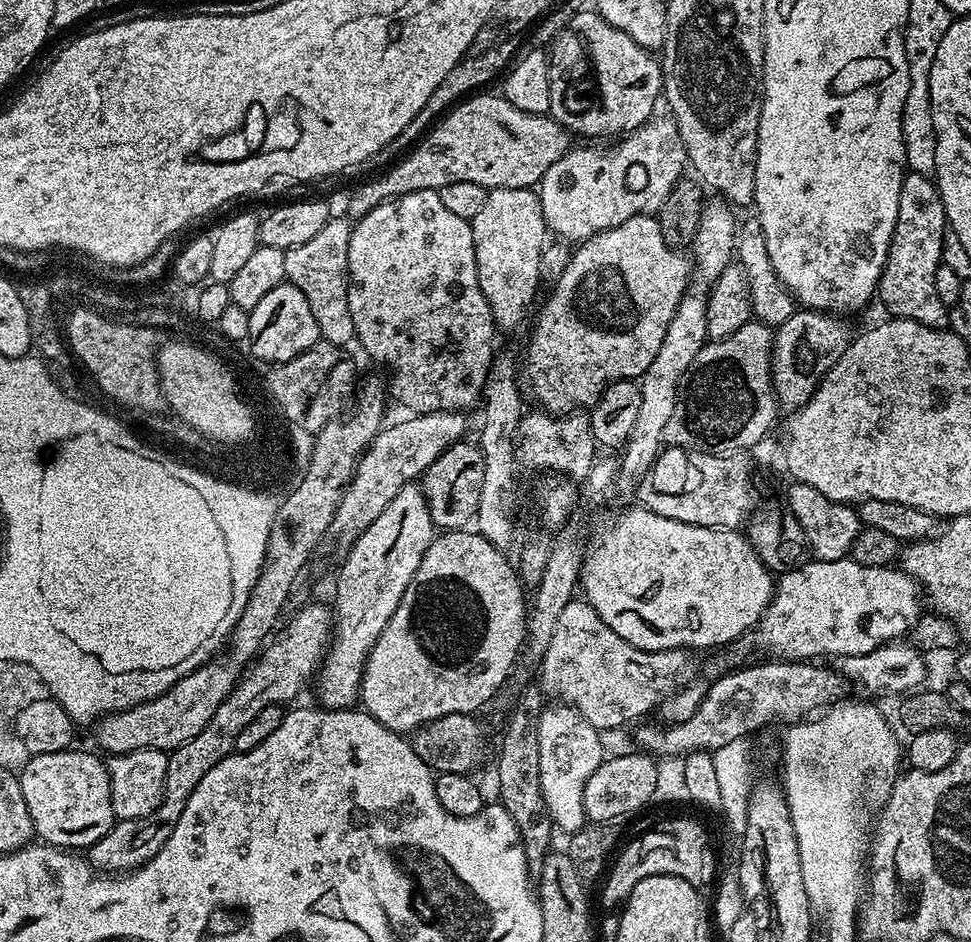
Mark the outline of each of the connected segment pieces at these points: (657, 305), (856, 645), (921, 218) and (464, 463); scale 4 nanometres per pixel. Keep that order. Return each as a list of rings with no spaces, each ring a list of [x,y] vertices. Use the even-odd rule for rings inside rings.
[[[655,215],[630,218],[622,226],[591,236],[577,248],[580,249],[557,278],[548,296],[548,305],[536,320],[524,360],[522,356],[523,387],[549,414],[587,409],[615,380],[636,380],[644,375],[662,347],[674,310],[678,310],[680,299],[688,291],[694,267],[683,251],[674,250],[663,241]]]
[[[812,558],[799,567],[787,569],[780,577],[775,581],[772,600],[768,604],[767,610],[762,614],[762,618],[756,623],[754,631],[735,641],[734,648],[737,648],[738,651],[744,652],[747,648],[752,647],[761,648],[764,652],[773,652],[776,655],[773,657],[779,658],[784,662],[812,662],[820,658],[816,656],[836,656],[835,658],[843,658],[853,656],[854,654],[866,654],[867,652],[873,652],[876,648],[883,648],[889,642],[899,641],[903,637],[900,635],[903,632],[905,635],[911,629],[922,612],[922,609],[920,609],[920,600],[916,597],[916,591],[918,591],[916,581],[896,566],[875,568],[874,566],[862,566],[858,562],[854,562],[851,558],[845,558],[843,560],[817,560]]]
[[[908,172],[902,182],[902,194],[898,194],[898,222],[894,226],[878,289],[878,300],[884,303],[889,317],[913,320],[931,328],[949,327],[949,305],[944,304],[934,291],[934,274],[938,274],[941,266],[945,231],[944,207],[933,177]]]
[[[461,442],[452,444],[438,457],[422,477],[424,496],[428,499],[428,509],[433,525],[440,530],[464,530],[475,521],[478,510],[478,498],[482,494],[482,478],[484,477],[484,455],[475,443]]]

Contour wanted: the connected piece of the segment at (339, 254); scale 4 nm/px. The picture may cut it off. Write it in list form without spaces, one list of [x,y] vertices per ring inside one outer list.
[[[331,218],[310,241],[284,253],[287,283],[306,294],[306,302],[310,302],[310,311],[314,313],[314,322],[318,322],[321,337],[329,344],[341,346],[353,343],[356,334],[348,301],[348,251],[351,233],[352,224],[347,219]]]

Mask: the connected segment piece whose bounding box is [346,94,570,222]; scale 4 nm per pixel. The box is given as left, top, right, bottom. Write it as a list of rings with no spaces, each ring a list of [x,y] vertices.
[[[472,94],[467,98],[459,101],[443,118],[437,119],[435,123],[429,127],[428,131],[420,137],[418,143],[407,154],[401,155],[381,176],[376,176],[373,180],[368,180],[365,184],[360,184],[348,196],[348,213],[346,213],[349,221],[355,222],[361,220],[366,214],[370,214],[370,210],[374,210],[374,206],[378,206],[387,200],[393,200],[396,196],[402,194],[410,194],[414,190],[439,190],[442,186],[450,186],[453,182],[478,182],[478,186],[486,189],[494,188],[532,188],[539,185],[540,179],[546,174],[546,170],[550,170],[550,166],[554,162],[558,162],[558,158],[562,158],[568,152],[570,147],[570,133],[559,120],[551,115],[530,114],[526,110],[518,110],[518,106],[514,106],[509,100],[504,99],[503,95],[496,96],[480,96],[484,94]]]

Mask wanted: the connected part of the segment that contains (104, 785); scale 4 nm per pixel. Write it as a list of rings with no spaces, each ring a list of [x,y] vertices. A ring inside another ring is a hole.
[[[76,751],[29,755],[28,765],[18,773],[35,835],[43,843],[65,850],[91,848],[114,823],[107,763],[92,752]]]

